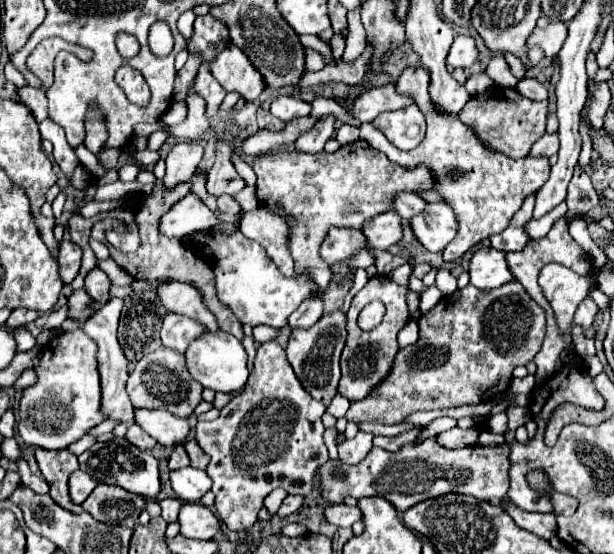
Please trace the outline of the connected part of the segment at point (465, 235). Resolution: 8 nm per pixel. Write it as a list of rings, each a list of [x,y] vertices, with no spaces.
[[[416,65],[406,67],[396,81],[398,93],[412,95],[428,121],[426,137],[416,149],[412,151],[396,149],[392,143],[388,143],[388,139],[380,129],[366,123],[360,125],[360,139],[368,141],[374,149],[386,153],[386,157],[390,157],[390,161],[398,165],[412,169],[424,163],[434,171],[438,181],[438,187],[436,187],[438,193],[454,209],[460,223],[458,235],[444,249],[444,261],[456,261],[468,249],[478,245],[482,239],[502,233],[508,227],[508,221],[522,207],[522,201],[526,199],[526,195],[536,193],[548,181],[550,163],[546,157],[522,157],[512,161],[502,153],[494,153],[486,149],[480,143],[480,139],[474,133],[470,133],[470,127],[458,123],[458,117],[442,115],[440,111],[436,111],[436,107],[428,97],[428,81],[430,81],[428,69],[416,67]]]

